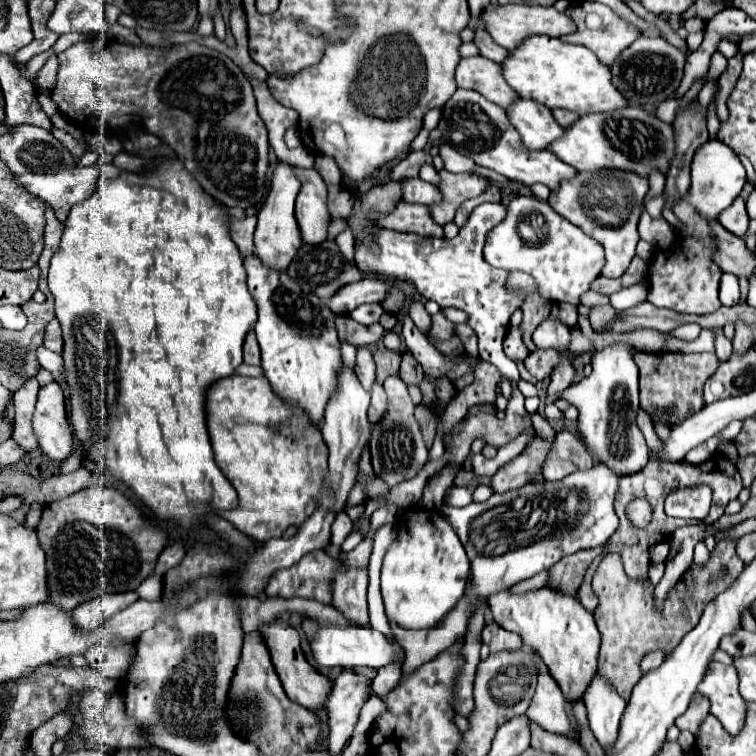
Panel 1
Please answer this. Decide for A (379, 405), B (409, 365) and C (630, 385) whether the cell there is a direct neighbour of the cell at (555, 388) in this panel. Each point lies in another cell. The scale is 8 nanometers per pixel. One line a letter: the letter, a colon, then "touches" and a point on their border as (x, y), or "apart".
A: apart
B: apart
C: touches (569, 386)

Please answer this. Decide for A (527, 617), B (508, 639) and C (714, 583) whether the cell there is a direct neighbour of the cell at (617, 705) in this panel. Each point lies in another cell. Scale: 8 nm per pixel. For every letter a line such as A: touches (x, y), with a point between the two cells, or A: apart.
A: touches (587, 687)
B: apart
C: touches (613, 687)

